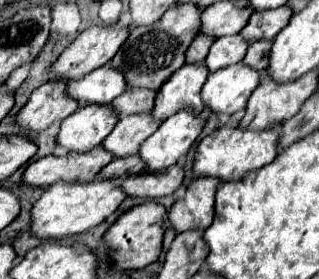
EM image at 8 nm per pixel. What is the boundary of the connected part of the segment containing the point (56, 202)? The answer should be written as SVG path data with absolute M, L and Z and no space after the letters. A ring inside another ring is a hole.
M93 179L89 183L55 183L45 189L45 193L33 203L29 231L39 239L59 241L63 237L71 237L83 233L101 221L105 221L125 199L125 193L119 189L115 181L99 181Z

